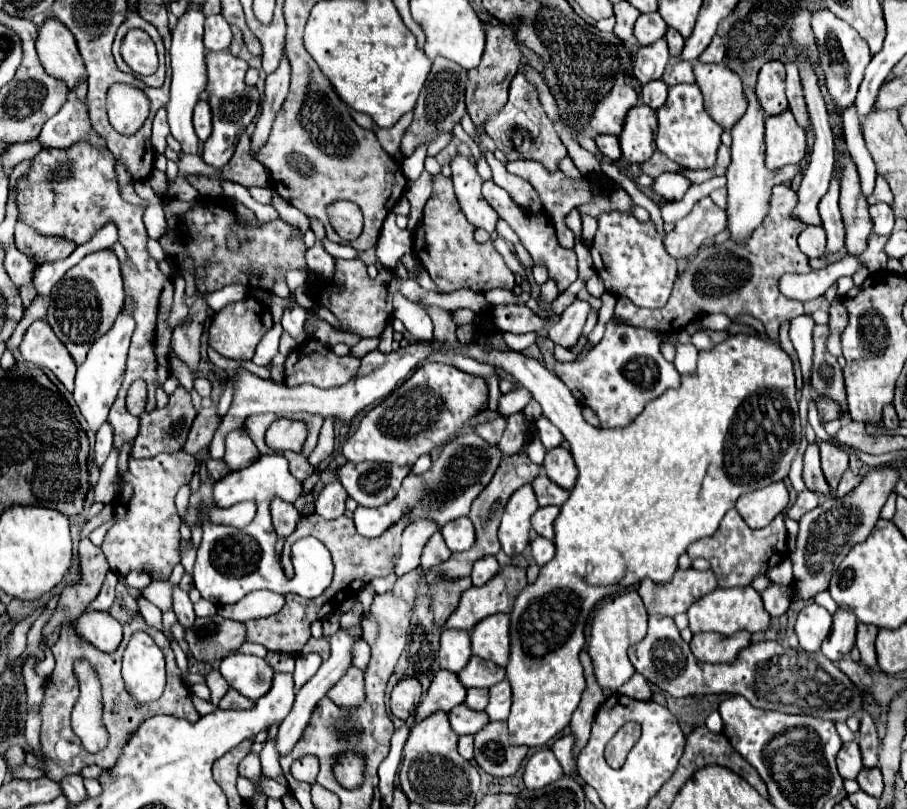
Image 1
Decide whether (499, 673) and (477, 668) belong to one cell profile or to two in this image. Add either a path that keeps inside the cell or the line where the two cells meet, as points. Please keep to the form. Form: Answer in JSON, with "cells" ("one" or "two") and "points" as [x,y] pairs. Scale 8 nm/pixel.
{"cells":"one","points":[[489,677]]}

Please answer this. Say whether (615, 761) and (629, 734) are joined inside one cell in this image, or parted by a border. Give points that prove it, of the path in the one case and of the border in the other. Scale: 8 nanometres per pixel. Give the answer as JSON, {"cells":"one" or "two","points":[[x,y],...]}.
{"cells":"one","points":[[621,747]]}

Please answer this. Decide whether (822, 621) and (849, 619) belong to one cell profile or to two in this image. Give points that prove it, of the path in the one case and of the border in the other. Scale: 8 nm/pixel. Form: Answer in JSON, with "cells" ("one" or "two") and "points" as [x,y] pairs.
{"cells":"two","points":[[821,650],[822,643],[828,638],[828,635],[830,634],[832,628],[832,615]]}

